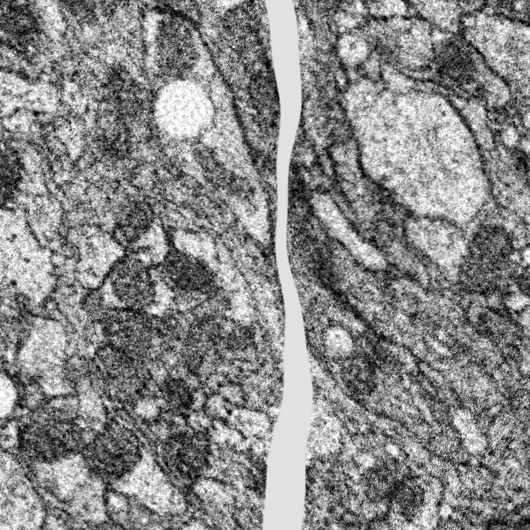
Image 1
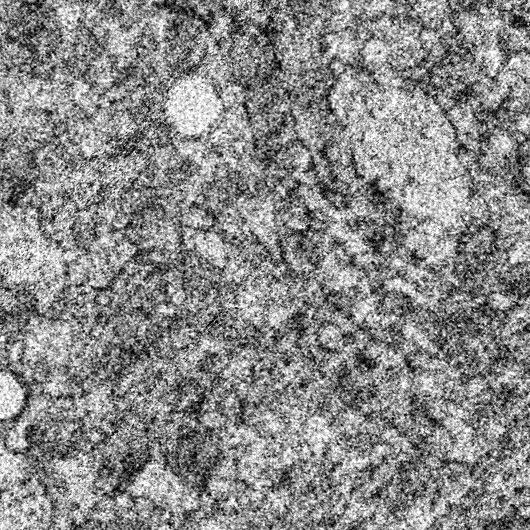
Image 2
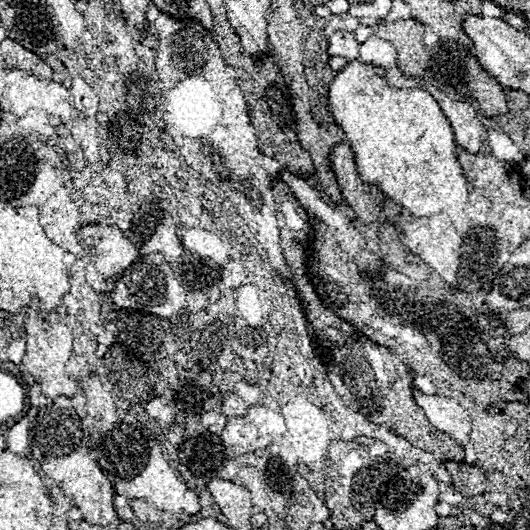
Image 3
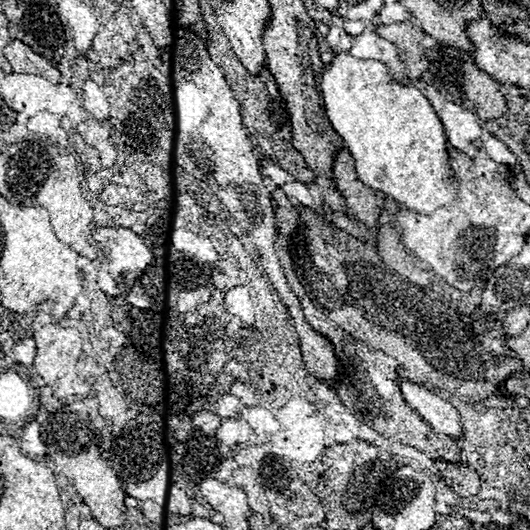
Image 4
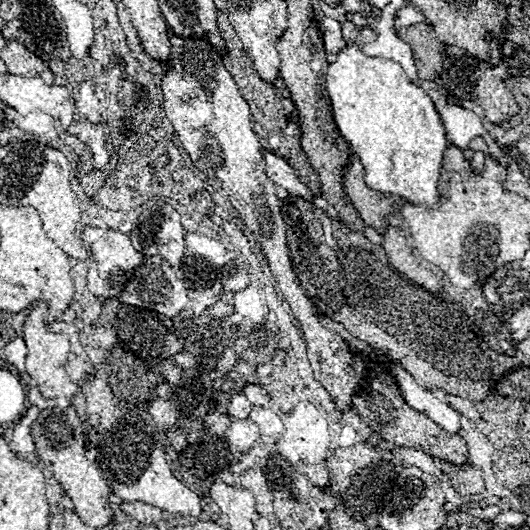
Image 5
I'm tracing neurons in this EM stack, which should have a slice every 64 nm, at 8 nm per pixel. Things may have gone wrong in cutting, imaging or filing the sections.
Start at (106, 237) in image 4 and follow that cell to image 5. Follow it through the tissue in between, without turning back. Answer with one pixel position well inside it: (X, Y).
(114, 259)

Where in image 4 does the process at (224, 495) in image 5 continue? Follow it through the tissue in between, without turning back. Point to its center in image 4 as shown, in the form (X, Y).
(231, 501)

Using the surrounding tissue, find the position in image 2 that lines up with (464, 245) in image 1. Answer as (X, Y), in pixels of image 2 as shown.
(450, 245)

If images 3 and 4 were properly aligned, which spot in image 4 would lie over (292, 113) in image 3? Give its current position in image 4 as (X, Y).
(284, 112)

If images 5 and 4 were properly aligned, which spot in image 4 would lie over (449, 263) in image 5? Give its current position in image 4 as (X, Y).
(445, 263)

